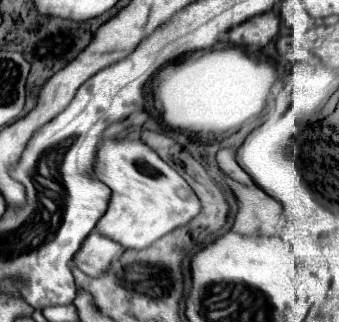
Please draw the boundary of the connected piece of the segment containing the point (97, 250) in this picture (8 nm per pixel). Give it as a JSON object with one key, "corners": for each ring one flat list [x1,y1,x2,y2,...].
{"corners":[[94,230,84,240,84,244,78,250,78,254,76,254,74,260,76,260,76,266,84,274,96,278,96,276,102,276,112,266,112,262,116,260,116,256,120,256,120,252,124,252,124,248,120,244,112,242,110,238,106,238,100,232]]}

